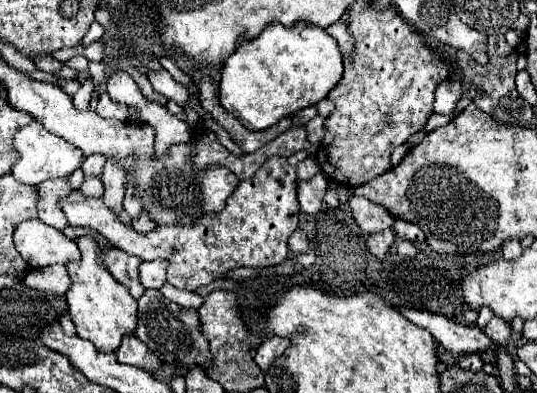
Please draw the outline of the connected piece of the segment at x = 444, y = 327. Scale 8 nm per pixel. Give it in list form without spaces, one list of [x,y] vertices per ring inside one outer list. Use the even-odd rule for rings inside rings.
[[[397,307],[397,311],[401,311],[401,315],[405,315],[405,319],[415,323],[417,327],[427,329],[435,337],[435,341],[451,353],[467,355],[479,351],[495,351],[495,343],[479,327],[459,325],[443,315],[407,309],[407,307]]]

